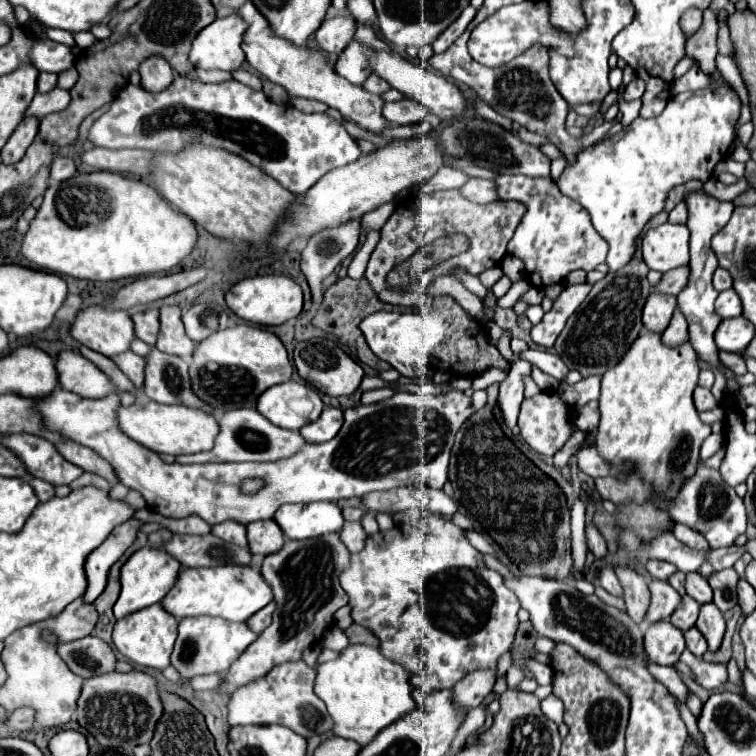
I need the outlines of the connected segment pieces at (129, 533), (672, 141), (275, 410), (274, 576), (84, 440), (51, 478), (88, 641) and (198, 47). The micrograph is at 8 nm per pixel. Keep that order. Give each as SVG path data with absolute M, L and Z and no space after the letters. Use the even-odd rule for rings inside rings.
M132 517L126 523L118 525L108 539L90 553L86 561L86 577L88 577L88 589L84 593L84 599L94 601L106 587L108 569L124 555L124 551L134 543L138 529L144 525L144 521Z
M734 91L679 93L670 97L660 117L638 117L628 129L580 151L572 171L564 169L556 183L564 195L588 211L594 229L610 243L606 259L610 273L632 261L638 235L654 215L664 211L672 187L690 179L708 181L716 163L728 157L738 113L740 99Z
M286 381L274 385L258 399L258 411L282 429L302 429L304 425L316 421L324 405L318 391L312 385Z
M340 531L316 539L286 541L280 551L264 557L260 573L272 587L278 607L272 613L272 625L258 635L258 639L224 675L224 685L220 685L224 693L232 695L238 687L264 677L276 665L298 661L306 647L316 645L322 639L324 631L332 625L334 613L348 603L348 595L338 581L348 563L350 551L340 541Z
M56 387L56 391L40 401L38 407L44 423L52 431L60 431L72 441L86 445L102 455L114 467L116 475L126 487L142 493L152 511L170 519L198 515L210 525L222 523L226 519L244 525L260 519L272 519L276 509L284 503L338 501L348 497L362 497L368 491L416 483L444 487L444 483L448 481L448 461L454 445L454 435L476 413L476 409L472 407L472 399L462 391L442 395L394 393L394 397L386 401L346 409L344 427L332 441L322 445L308 443L292 459L282 459L276 463L168 465L158 457L158 453L148 453L146 447L132 441L118 427L118 395L84 399ZM254 477L262 479L264 487L256 491L256 495L242 495L244 479Z
M10 433L4 435L2 443L16 451L16 455L24 461L24 465L28 467L28 473L32 477L44 479L52 485L68 485L70 481L74 481L76 477L80 477L84 471L80 471L80 467L68 463L58 451L56 445L40 439L36 435L28 435L28 433Z
M92 635L58 645L58 653L64 663L84 679L110 673L116 667L116 655L110 645Z
M236 13L228 17L218 17L192 41L190 61L198 69L240 69L246 61L246 55L240 47L246 29L246 21Z

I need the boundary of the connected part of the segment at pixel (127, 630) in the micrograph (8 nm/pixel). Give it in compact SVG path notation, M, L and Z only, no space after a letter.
M152 605L148 609L136 611L132 615L126 615L126 619L118 619L114 625L114 645L116 649L128 657L132 663L152 669L166 669L170 665L172 647L178 635L178 619L172 617L168 611L162 609L162 605Z

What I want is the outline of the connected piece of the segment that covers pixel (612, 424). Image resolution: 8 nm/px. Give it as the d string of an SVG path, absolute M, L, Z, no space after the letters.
M642 329L630 349L624 353L618 365L608 369L602 377L602 393L600 393L600 425L596 437L596 449L604 455L612 465L622 461L634 463L634 473L644 475L650 483L654 483L656 491L668 499L668 495L676 495L680 491L680 483L692 475L698 463L698 453L702 441L712 433L710 425L698 419L698 411L692 403L692 391L698 385L698 355L690 343L682 343L678 347L666 347L658 333Z

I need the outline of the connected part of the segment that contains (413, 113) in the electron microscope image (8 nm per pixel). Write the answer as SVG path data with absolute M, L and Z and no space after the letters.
M404 97L398 103L386 103L384 105L384 117L392 121L394 125L410 125L410 123L420 123L428 115L428 109L424 113L424 107L408 97Z

